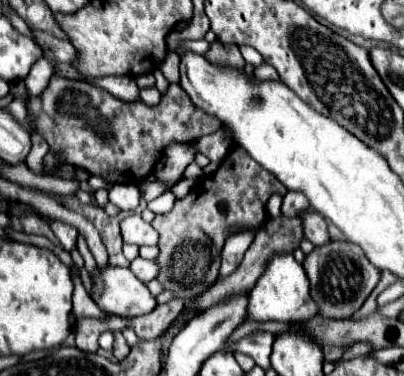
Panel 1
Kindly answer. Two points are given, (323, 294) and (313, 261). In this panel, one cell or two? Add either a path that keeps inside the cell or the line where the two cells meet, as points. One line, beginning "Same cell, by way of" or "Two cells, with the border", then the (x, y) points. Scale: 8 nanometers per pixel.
Same cell, by way of (319, 290)

